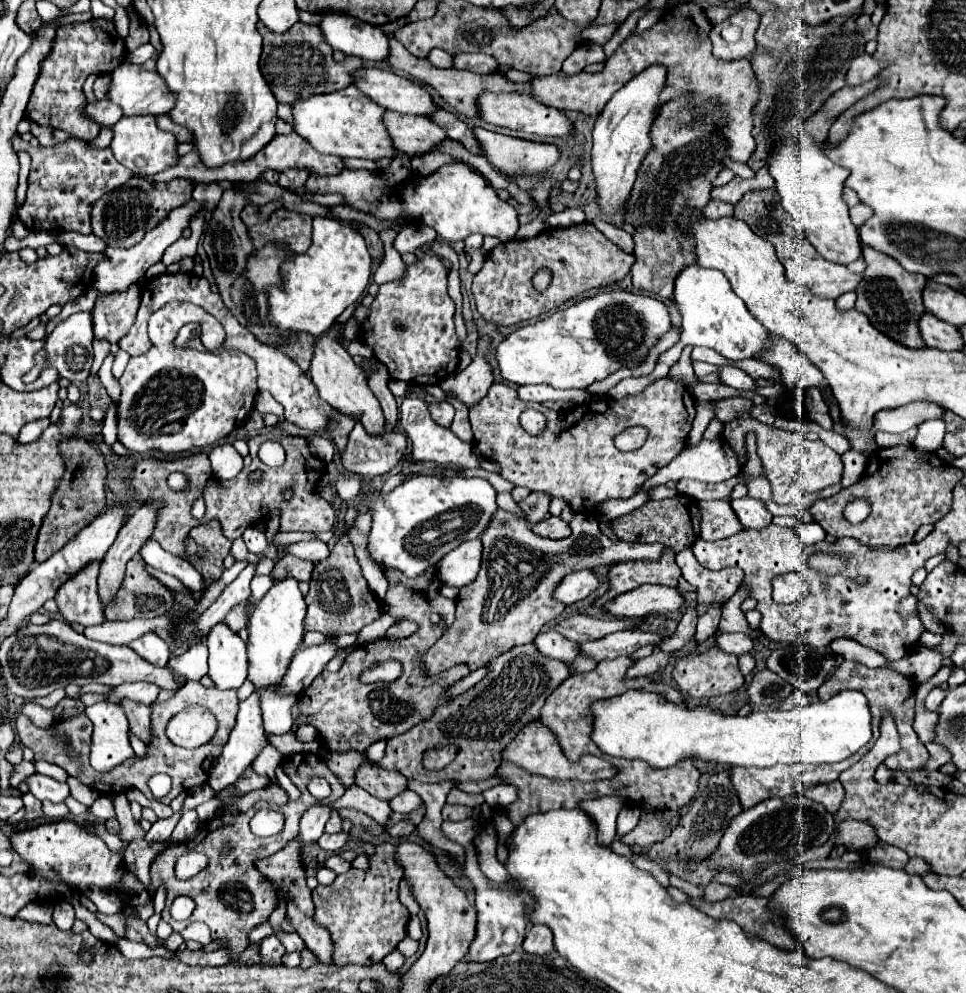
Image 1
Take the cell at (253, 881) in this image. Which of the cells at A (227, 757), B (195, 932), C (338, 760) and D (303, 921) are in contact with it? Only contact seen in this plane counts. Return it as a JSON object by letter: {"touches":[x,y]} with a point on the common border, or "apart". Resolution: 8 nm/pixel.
{"A":{"touches":[225,788]},"B":{"touches":[205,925]},"C":{"touches":[334,774]},"D":{"touches":[265,876]}}

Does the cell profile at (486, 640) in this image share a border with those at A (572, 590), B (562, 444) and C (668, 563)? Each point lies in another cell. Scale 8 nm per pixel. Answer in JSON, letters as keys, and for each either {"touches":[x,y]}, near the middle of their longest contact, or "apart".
{"A":{"touches":[561,580]},"B":{"touches":[584,514]},"C":{"touches":[640,560]}}

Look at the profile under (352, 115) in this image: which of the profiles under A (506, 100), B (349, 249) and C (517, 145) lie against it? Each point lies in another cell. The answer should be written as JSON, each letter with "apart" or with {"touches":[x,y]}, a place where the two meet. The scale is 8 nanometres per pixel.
{"A":"apart","B":"apart","C":"apart"}

